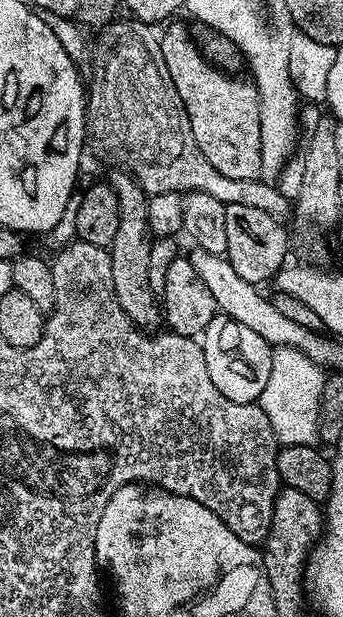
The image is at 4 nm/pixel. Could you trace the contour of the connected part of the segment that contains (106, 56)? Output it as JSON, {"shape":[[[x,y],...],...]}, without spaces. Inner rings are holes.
{"shape":[[[134,17],[126,18],[118,18],[110,23],[108,27],[100,28],[98,35],[101,36],[98,37],[97,44],[93,47],[93,80],[88,80],[87,83],[87,135],[92,142],[93,139],[97,142],[97,147],[101,150],[102,157],[110,159],[114,168],[129,172],[133,176],[134,181],[144,189],[146,196],[167,193],[168,191],[176,191],[178,193],[198,191],[199,193],[211,193],[211,197],[215,197],[215,201],[225,205],[247,205],[251,209],[263,209],[265,213],[271,213],[278,217],[285,217],[288,211],[290,214],[290,200],[285,199],[281,195],[279,188],[274,184],[264,183],[261,179],[238,181],[235,177],[223,177],[223,173],[219,173],[219,169],[215,169],[215,165],[211,165],[211,161],[207,161],[207,157],[203,157],[203,153],[195,145],[195,133],[191,133],[191,121],[187,117],[187,109],[183,109],[183,101],[171,81],[171,73],[167,73],[167,61],[163,61],[163,49],[161,48],[158,32],[148,23],[141,23],[140,20]]]}

